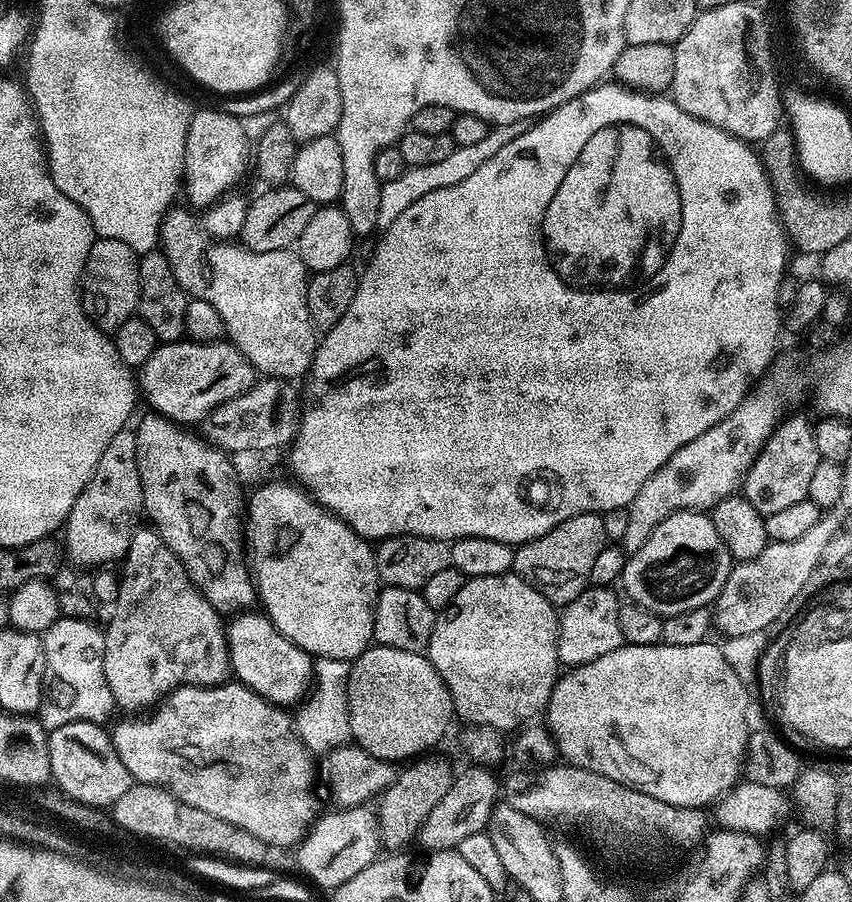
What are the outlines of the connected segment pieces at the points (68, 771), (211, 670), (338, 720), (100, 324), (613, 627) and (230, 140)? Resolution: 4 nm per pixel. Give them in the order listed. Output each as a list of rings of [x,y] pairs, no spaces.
[[[75,720],[69,724],[57,723],[56,729],[53,727],[48,734],[48,745],[50,746],[50,770],[52,771],[52,780],[55,787],[61,788],[66,794],[70,794],[70,798],[74,798],[80,804],[89,804],[95,808],[105,810],[111,809],[114,802],[118,802],[118,798],[122,798],[122,794],[126,794],[126,790],[130,790],[130,786],[134,783],[132,775],[126,770],[126,766],[122,766],[122,758],[118,758],[118,750],[114,750],[114,742],[107,727],[103,728],[103,723],[95,720]]]
[[[137,528],[122,567],[120,592],[108,629],[102,632],[106,682],[115,707],[129,708],[129,713],[136,714],[186,684],[225,683],[230,676],[225,621],[190,582],[182,562],[155,528]]]
[[[317,659],[314,664],[314,683],[306,699],[295,709],[296,733],[313,754],[333,752],[335,748],[345,747],[352,740],[348,709],[349,667],[349,661],[346,660]]]
[[[96,238],[90,246],[82,277],[82,299],[86,314],[93,326],[105,334],[114,334],[126,318],[137,315],[140,303],[140,279],[138,253],[118,238]]]
[[[589,586],[584,589],[582,594],[578,594],[578,598],[574,598],[570,603],[563,605],[562,611],[559,613],[560,629],[558,630],[558,642],[556,643],[561,665],[576,668],[580,664],[594,662],[594,658],[602,658],[602,654],[610,654],[614,650],[618,650],[624,643],[622,629],[618,627],[618,610],[621,601],[616,600],[612,591],[613,589],[608,586]]]
[[[219,107],[200,108],[191,113],[188,119],[188,133],[186,134],[186,154],[184,155],[184,179],[182,181],[183,195],[188,195],[189,205],[197,204],[200,210],[213,204],[222,196],[227,196],[232,188],[244,176],[244,171],[250,168],[250,140],[244,129],[245,121],[238,116],[231,116],[229,112],[220,111]]]

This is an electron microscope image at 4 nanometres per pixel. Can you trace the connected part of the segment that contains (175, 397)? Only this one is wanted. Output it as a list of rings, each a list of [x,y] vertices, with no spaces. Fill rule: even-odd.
[[[185,338],[169,344],[157,343],[154,354],[150,354],[150,358],[146,358],[146,362],[138,369],[138,392],[143,399],[144,396],[148,399],[149,409],[167,416],[176,424],[196,426],[209,410],[230,398],[238,398],[238,394],[250,390],[257,379],[255,366],[244,357],[242,350],[235,348],[231,340],[225,338],[214,342],[198,342]]]

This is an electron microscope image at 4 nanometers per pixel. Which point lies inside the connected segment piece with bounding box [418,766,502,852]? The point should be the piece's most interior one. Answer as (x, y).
(468, 806)

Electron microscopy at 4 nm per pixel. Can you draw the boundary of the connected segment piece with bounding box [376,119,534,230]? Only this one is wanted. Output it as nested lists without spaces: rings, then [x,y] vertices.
[[[533,119],[501,121],[489,129],[486,137],[470,143],[469,146],[453,147],[452,152],[441,161],[434,162],[433,165],[407,167],[398,178],[383,181],[377,189],[377,227],[382,230],[387,228],[390,222],[406,210],[407,206],[416,204],[418,198],[433,193],[434,190],[444,189],[446,186],[462,182],[463,179],[474,174],[475,170],[485,167],[490,158],[498,154],[503,146],[518,138],[519,135],[526,134],[532,123],[534,123]]]

